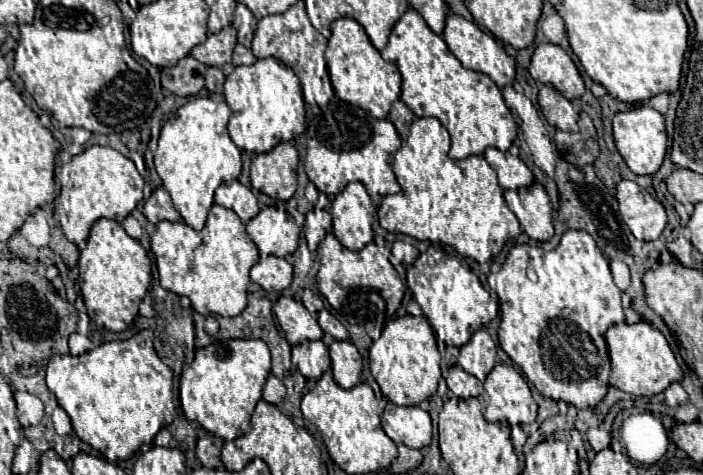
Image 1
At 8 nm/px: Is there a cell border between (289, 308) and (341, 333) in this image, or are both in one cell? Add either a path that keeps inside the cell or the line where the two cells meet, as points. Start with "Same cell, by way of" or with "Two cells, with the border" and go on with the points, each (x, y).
Two cells, with the border (315, 316), (318, 320), (319, 326), (321, 327), (321, 330), (323, 330), (324, 333)

